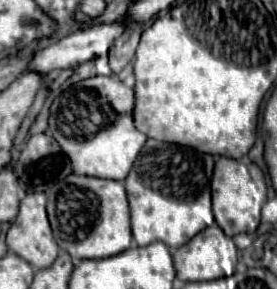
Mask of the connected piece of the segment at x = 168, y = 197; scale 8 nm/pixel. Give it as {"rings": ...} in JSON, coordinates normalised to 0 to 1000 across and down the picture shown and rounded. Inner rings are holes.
{"rings":[[[531,481],[473,599],[451,619],[451,654],[458,654],[458,682],[466,682],[466,723],[473,723],[473,792],[480,792],[487,841],[538,848],[552,834],[581,834],[610,855],[661,855],[668,841],[682,841],[682,827],[697,827],[697,813],[711,813],[740,785],[762,785],[776,772],[769,730],[762,730],[762,606],[769,606],[769,543],[762,536],[718,529],[682,509]]]}

